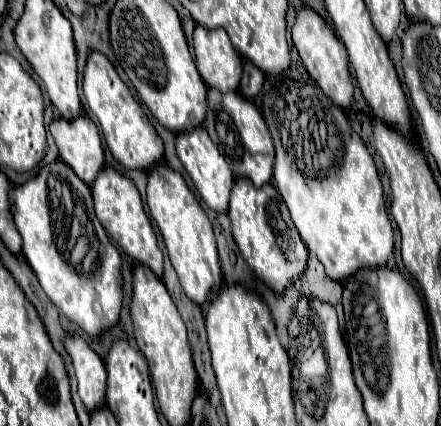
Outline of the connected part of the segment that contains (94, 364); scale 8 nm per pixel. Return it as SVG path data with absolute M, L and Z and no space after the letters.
M69 334L65 338L65 348L73 360L75 376L77 376L77 394L83 400L87 410L97 410L105 402L105 384L107 374L101 358L89 348L89 344Z

